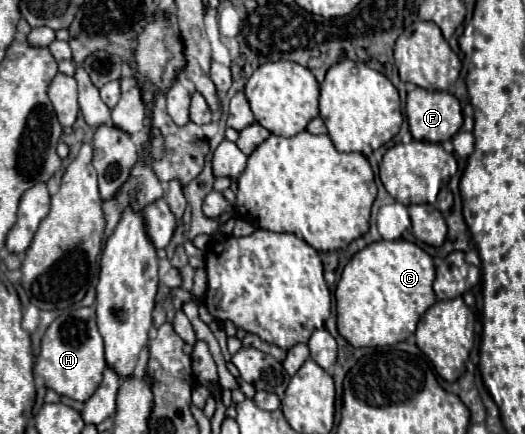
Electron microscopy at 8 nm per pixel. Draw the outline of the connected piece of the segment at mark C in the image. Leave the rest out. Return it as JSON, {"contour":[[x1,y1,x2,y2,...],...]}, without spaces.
{"contour":[[377,241,353,255,343,269,337,299,337,329,353,347,387,347,415,333,419,317,435,305,433,259,415,243]]}

